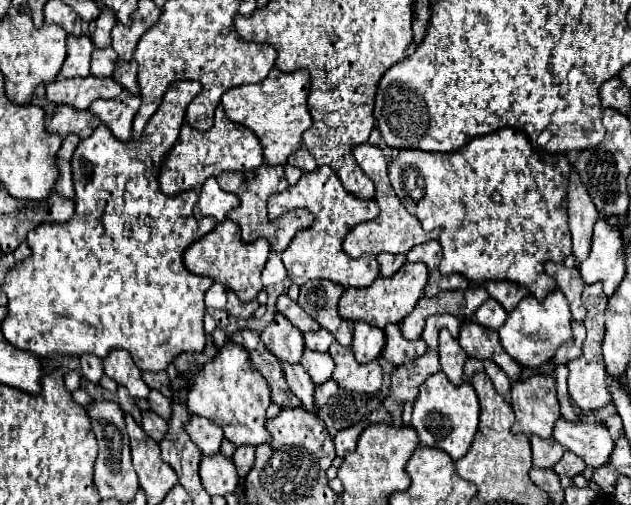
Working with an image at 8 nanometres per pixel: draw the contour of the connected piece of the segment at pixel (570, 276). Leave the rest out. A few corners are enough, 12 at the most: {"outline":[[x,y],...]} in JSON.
{"outline":[[561,266],[555,282],[569,300],[573,320],[585,318],[585,282],[579,268]]}

